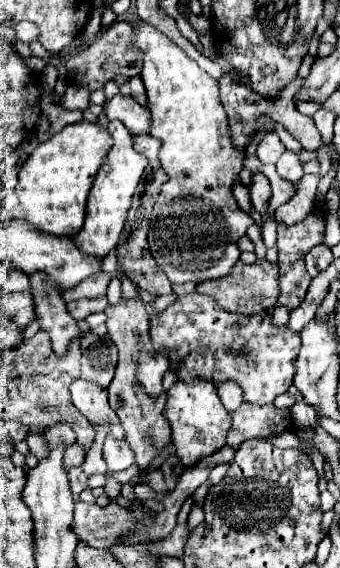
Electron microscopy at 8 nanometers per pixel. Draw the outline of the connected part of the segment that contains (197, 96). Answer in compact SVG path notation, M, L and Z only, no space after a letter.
M134 22L132 46L142 50L142 82L148 92L148 110L152 114L150 134L162 140L160 162L170 180L162 186L160 198L152 210L152 226L148 234L150 252L166 272L172 284L184 282L204 282L208 278L226 276L240 258L236 246L238 238L244 236L246 228L254 222L250 216L240 212L236 200L232 200L232 176L238 176L242 170L244 152L234 152L232 142L228 140L228 120L224 108L220 108L218 82L198 68L180 46L176 46L168 36L148 22Z

